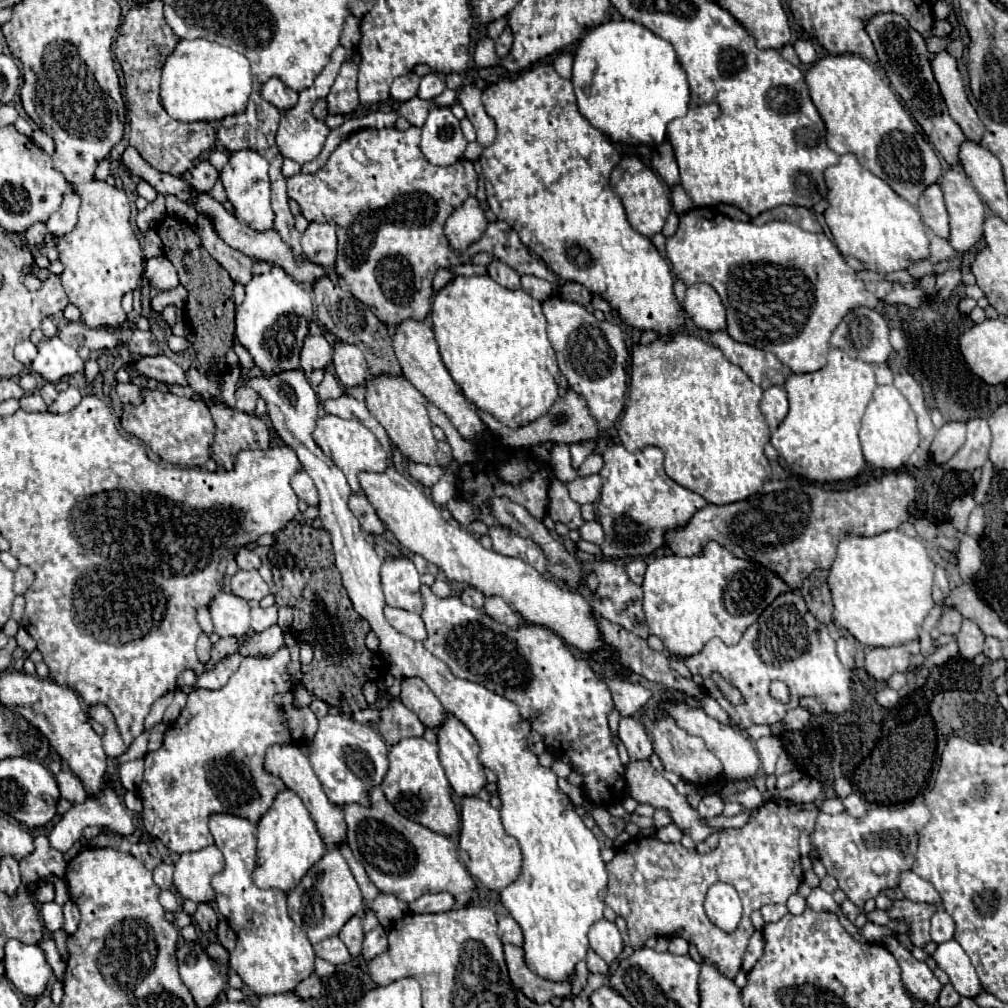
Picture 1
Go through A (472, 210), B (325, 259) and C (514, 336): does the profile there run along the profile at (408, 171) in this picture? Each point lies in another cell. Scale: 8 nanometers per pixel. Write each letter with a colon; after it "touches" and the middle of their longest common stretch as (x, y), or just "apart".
A: touches (447, 236)
B: touches (336, 237)
C: touches (431, 305)

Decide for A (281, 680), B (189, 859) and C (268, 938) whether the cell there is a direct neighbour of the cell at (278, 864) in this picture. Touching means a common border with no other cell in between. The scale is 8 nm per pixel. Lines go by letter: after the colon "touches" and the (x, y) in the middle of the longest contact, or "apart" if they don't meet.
A: touches (271, 805)
B: apart
C: touches (258, 864)

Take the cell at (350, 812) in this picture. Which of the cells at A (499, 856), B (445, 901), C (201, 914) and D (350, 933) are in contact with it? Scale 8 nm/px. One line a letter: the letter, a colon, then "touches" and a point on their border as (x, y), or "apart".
A: touches (464, 864)
B: touches (435, 893)
C: apart
D: apart

